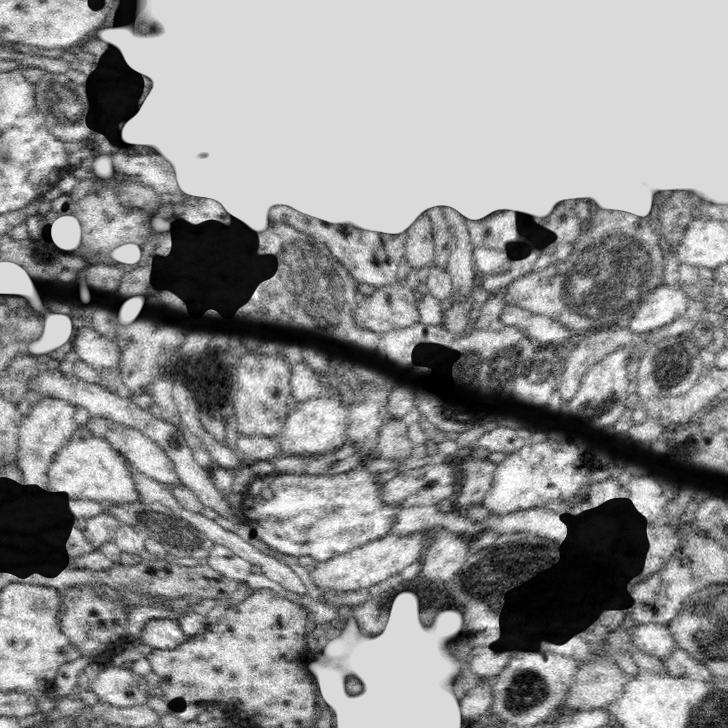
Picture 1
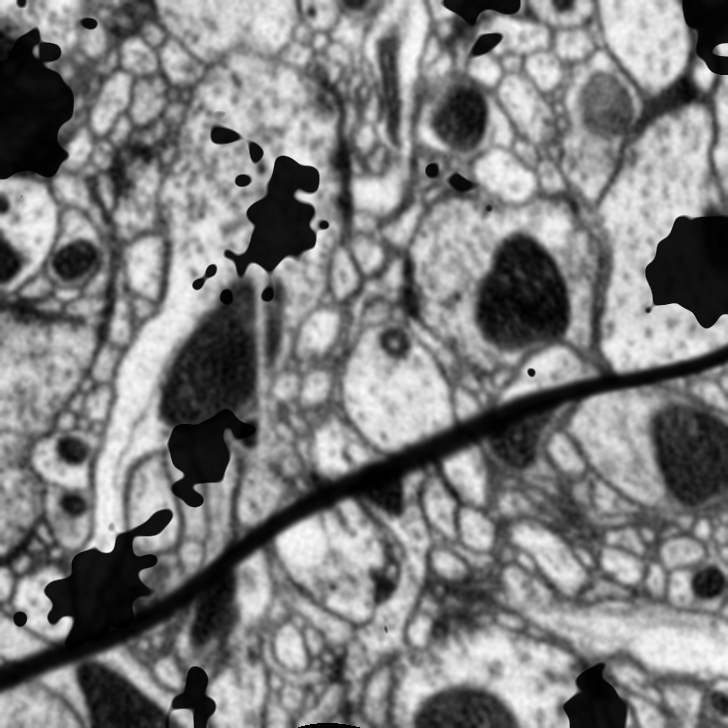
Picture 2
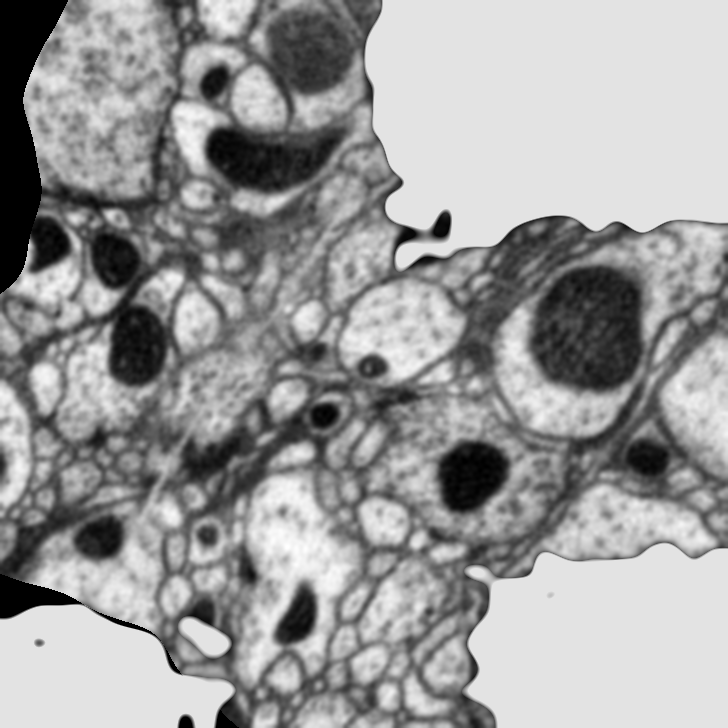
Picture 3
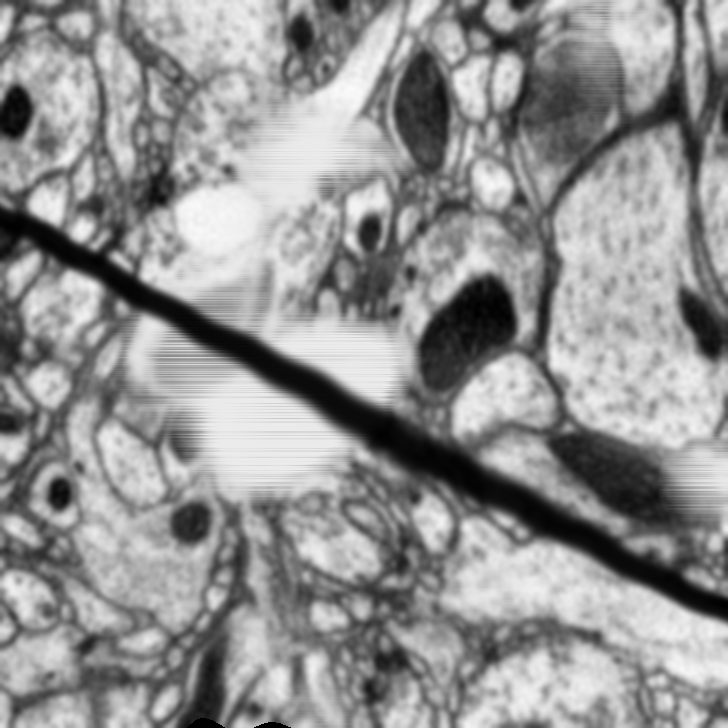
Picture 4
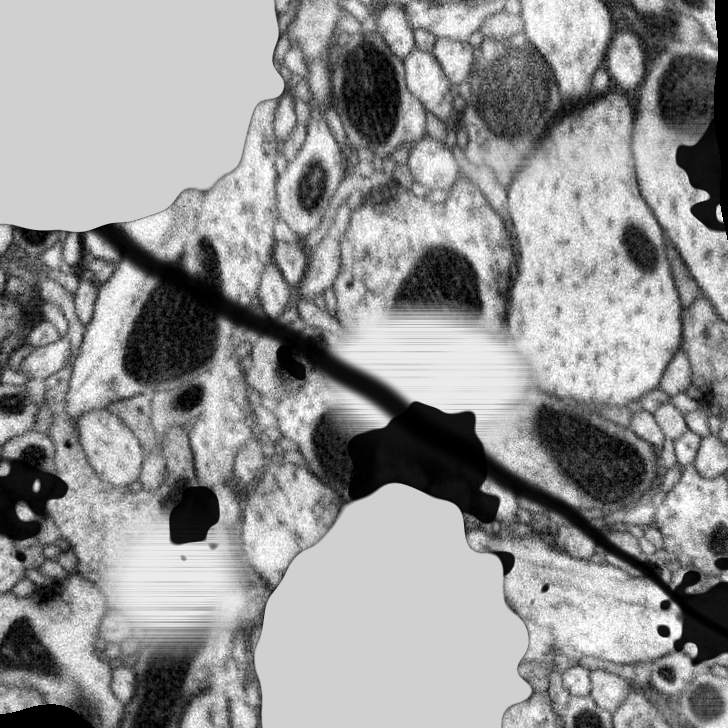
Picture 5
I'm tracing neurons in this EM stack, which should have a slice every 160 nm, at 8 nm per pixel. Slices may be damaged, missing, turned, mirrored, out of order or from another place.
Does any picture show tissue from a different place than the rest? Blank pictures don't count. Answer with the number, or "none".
1

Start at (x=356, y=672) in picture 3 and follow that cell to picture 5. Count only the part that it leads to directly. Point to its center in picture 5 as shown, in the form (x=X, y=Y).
(x=458, y=58)

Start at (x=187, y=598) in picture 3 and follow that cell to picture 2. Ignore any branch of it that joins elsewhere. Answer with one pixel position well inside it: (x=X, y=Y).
(x=320, y=11)

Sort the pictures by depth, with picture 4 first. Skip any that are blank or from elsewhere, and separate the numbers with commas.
4, 5, 2, 3

